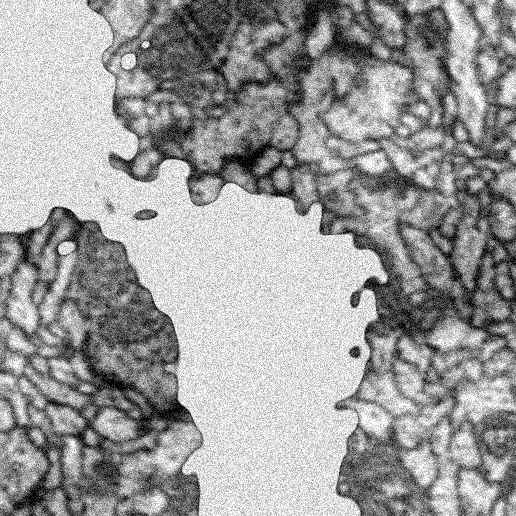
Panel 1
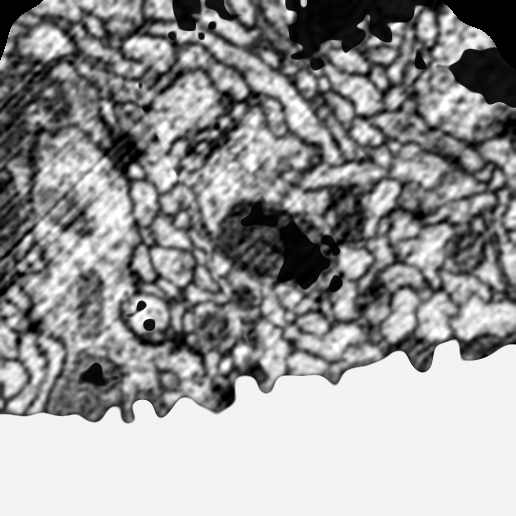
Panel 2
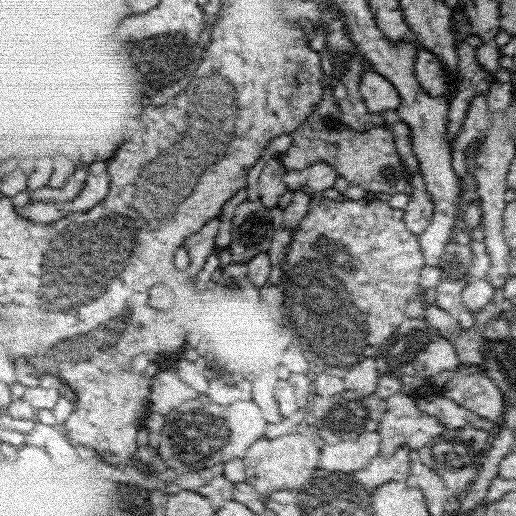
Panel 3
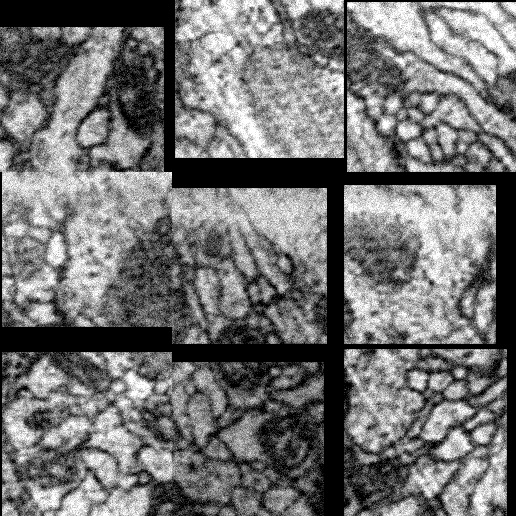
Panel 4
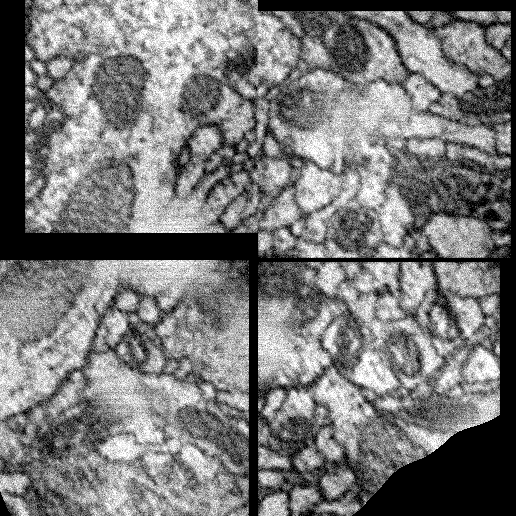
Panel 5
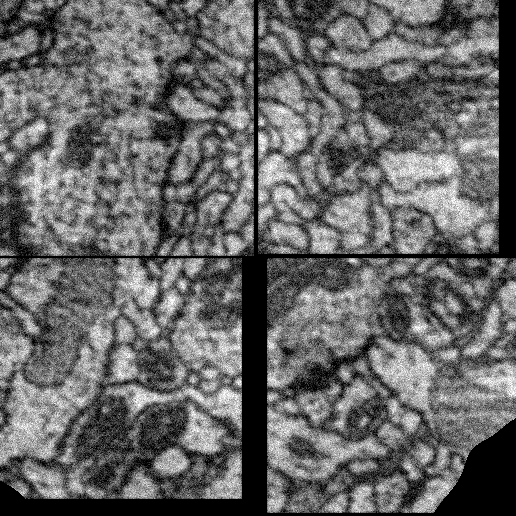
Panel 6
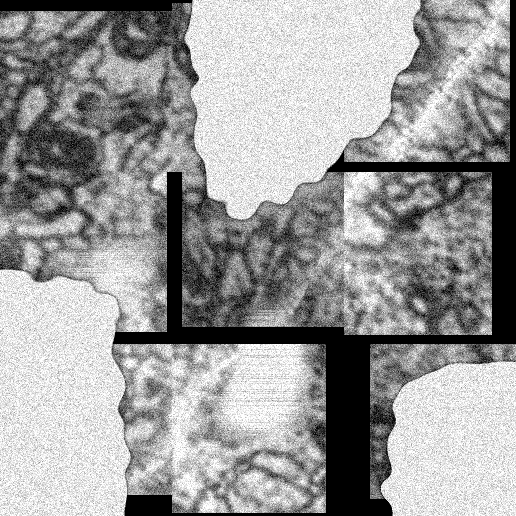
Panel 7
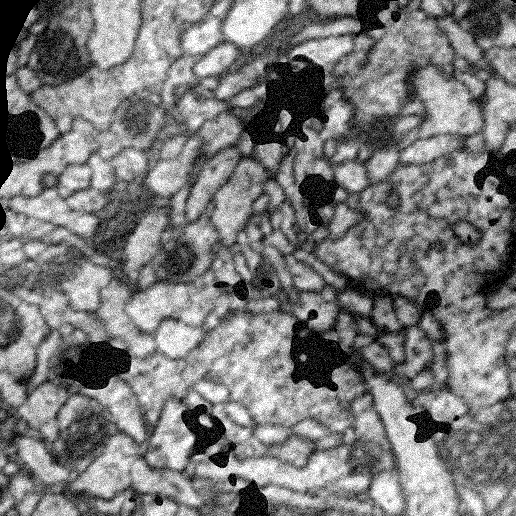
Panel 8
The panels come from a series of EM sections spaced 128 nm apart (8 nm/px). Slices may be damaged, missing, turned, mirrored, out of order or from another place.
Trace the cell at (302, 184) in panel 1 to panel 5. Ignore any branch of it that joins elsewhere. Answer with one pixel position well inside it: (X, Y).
(116, 323)

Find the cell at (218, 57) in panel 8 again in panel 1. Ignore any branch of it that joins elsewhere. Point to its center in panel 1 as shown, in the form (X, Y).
(64, 420)

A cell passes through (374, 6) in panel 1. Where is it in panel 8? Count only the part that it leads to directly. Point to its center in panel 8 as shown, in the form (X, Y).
(384, 491)

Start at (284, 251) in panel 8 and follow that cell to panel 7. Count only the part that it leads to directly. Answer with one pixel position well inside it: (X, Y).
(326, 207)

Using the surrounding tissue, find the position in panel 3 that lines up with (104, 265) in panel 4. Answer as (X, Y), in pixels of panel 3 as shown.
(383, 275)

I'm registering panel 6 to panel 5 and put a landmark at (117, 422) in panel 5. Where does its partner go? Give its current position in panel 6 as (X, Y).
(159, 440)

